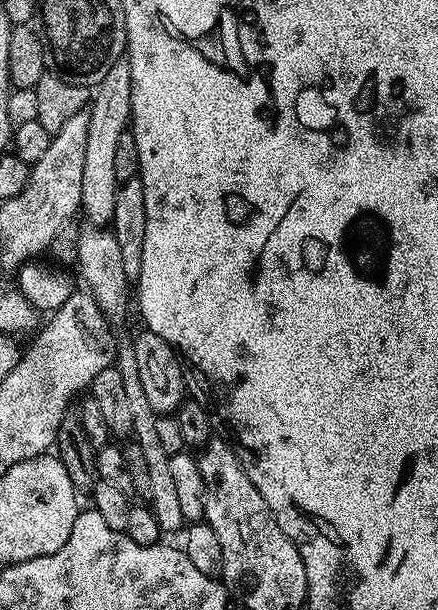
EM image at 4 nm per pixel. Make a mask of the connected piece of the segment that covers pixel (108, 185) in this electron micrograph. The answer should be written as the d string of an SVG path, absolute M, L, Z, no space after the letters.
M123 56L118 62L111 64L107 76L103 76L101 83L92 91L87 113L89 127L87 153L83 159L80 213L86 214L89 220L109 224L113 221L115 196L119 185L115 176L115 147L119 144L119 136L126 133L131 122L131 68L128 57Z

